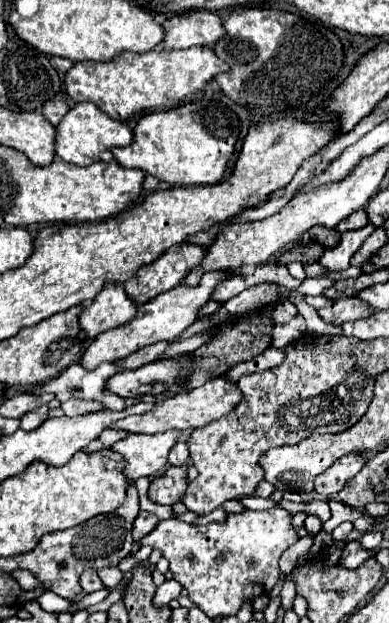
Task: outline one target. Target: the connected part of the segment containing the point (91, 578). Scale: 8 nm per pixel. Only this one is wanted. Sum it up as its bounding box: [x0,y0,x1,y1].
[81,569,103,591]

